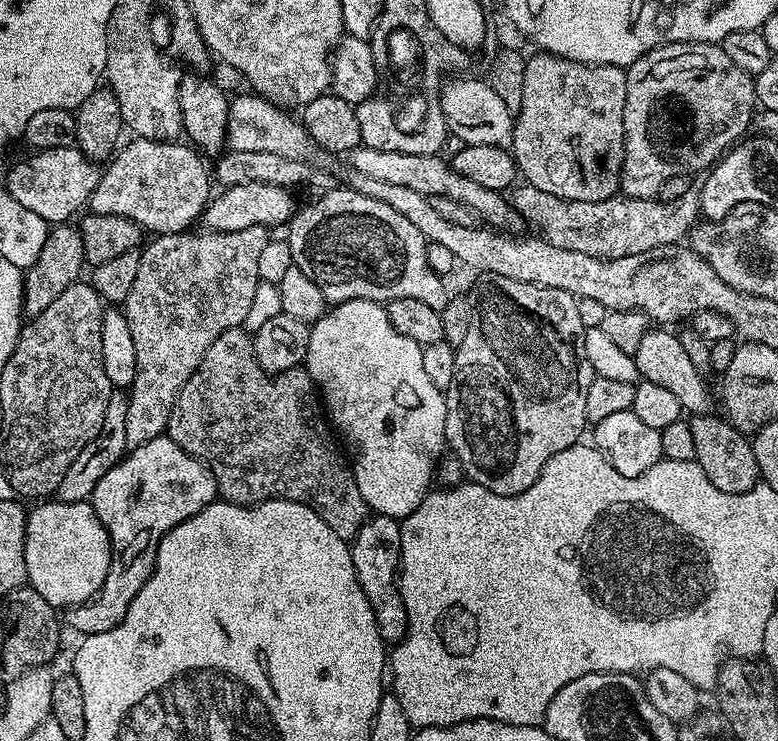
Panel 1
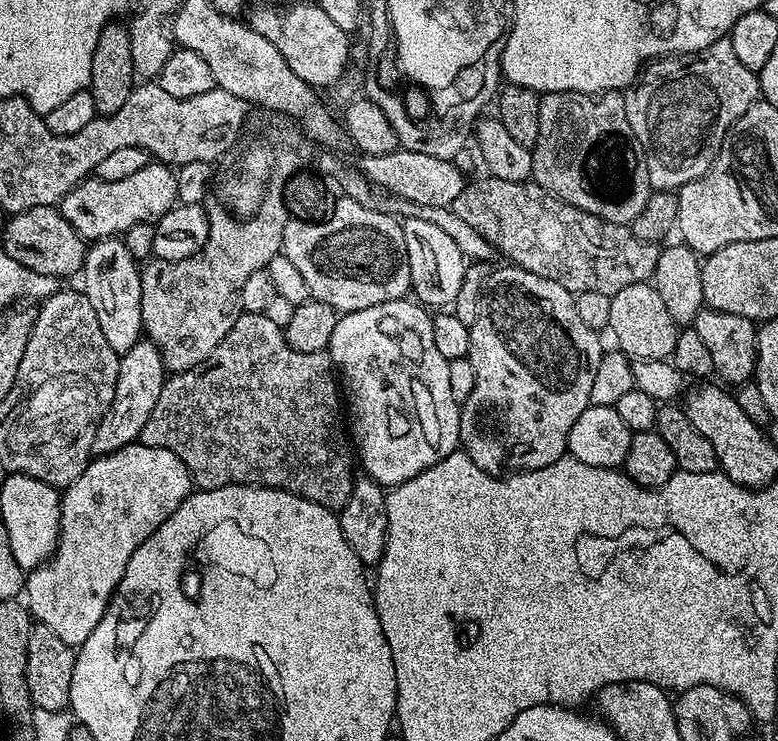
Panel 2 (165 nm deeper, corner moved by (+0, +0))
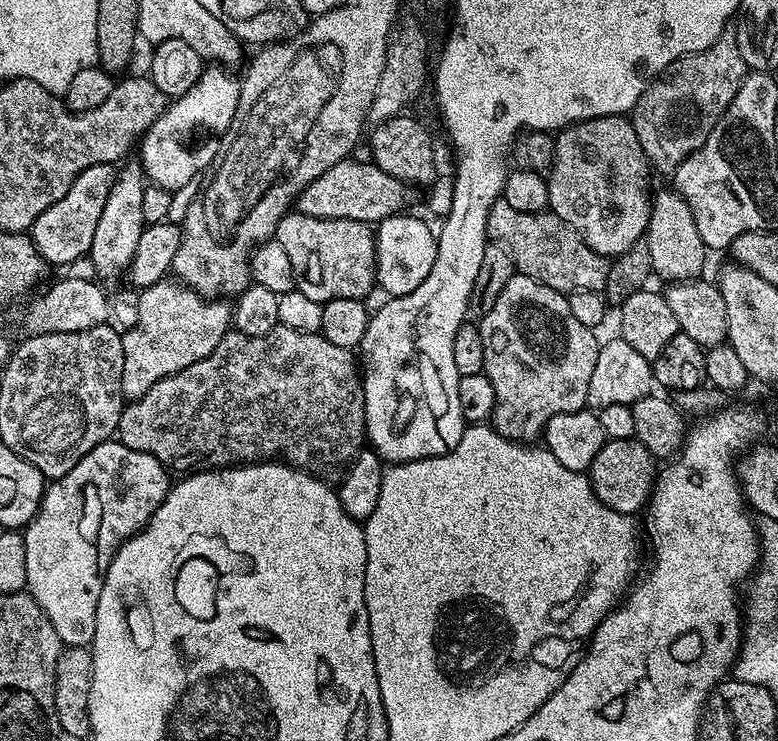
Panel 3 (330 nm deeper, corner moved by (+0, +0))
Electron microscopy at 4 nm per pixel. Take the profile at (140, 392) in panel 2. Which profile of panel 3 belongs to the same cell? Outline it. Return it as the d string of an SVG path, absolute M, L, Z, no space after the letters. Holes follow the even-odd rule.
M179 282L156 283L139 293L140 301L136 304L136 325L129 332L123 333L124 361L122 362L122 390L125 401L136 400L150 386L154 386L162 378L206 358L218 346L220 339L230 330L232 308L223 299L205 298Z

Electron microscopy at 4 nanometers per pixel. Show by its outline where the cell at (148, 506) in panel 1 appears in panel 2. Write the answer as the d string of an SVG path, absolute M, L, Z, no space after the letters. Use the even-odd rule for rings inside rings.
M139 442L127 444L122 450L105 456L89 459L88 465L78 474L74 482L63 489L60 498L60 538L56 551L50 559L31 569L26 576L26 607L33 611L40 623L45 624L62 642L79 646L94 634L94 626L102 622L108 604L112 601L122 574L126 574L126 562L130 554L182 506L184 499L192 495L194 485L192 476L186 470L178 454L170 454L165 448L146 446Z

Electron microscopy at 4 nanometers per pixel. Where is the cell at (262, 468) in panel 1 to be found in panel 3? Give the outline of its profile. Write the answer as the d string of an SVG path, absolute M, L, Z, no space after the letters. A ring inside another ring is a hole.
M278 326L274 330L270 330L270 334L247 336L241 332L229 330L220 339L218 346L214 346L214 350L210 354L206 354L206 358L202 358L166 378L162 378L157 384L150 386L150 390L146 390L146 394L142 394L136 400L127 401L116 427L116 436L119 443L130 446L130 450L138 450L158 458L158 462L162 462L162 466L172 474L191 474L217 468L231 468L275 458L292 468L309 472L314 478L323 480L325 484L332 486L343 480L345 472L352 465L352 461L360 455L362 445L366 440L364 431L364 385L361 373L358 371L358 360L349 349L334 346L334 342L330 342L326 337L320 335L319 331L301 332L298 328Z

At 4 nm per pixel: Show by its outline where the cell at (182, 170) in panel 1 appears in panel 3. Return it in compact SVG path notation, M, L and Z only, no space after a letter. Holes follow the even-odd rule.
M111 164L90 166L74 178L70 190L50 206L50 210L42 210L30 229L30 235L38 254L42 254L45 265L72 264L75 260L85 259L90 246L94 242L94 226L98 226L98 218L102 218L102 206L110 194L110 186L114 179L114 168Z

